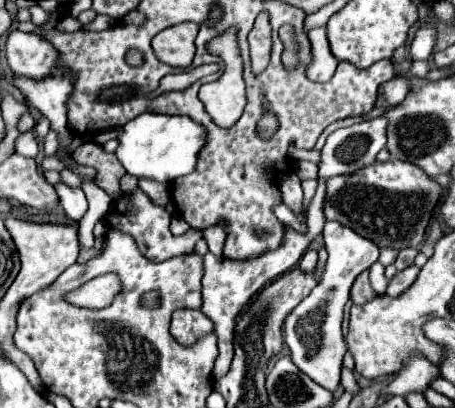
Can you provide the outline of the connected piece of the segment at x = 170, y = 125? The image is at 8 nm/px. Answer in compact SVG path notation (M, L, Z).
M148 112L130 120L118 140L120 146L116 150L116 156L128 174L170 184L174 178L194 172L198 154L202 146L206 146L206 128L188 116L166 116Z

